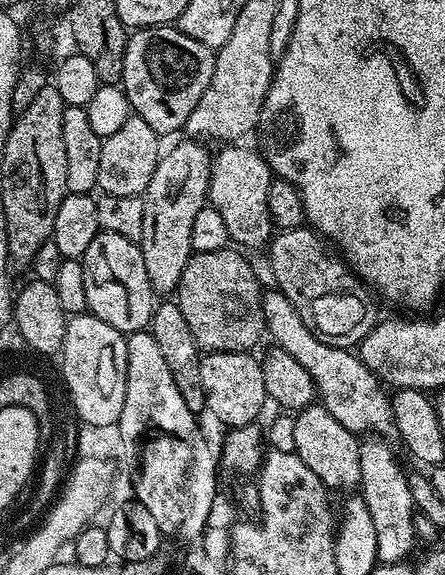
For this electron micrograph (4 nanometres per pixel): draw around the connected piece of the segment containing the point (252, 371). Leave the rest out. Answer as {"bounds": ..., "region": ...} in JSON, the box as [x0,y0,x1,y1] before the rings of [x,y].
{"bounds":[200,352,268,429],"region":[[[208,352],[200,359],[201,386],[207,399],[206,411],[212,412],[228,429],[255,424],[268,403],[263,365],[245,352]]]}

